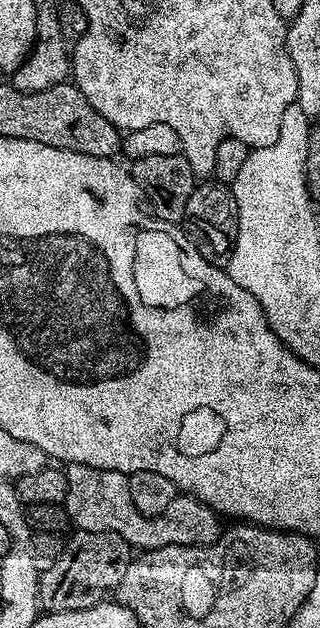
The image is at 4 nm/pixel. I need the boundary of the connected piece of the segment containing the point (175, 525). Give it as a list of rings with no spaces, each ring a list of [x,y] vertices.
[[[67,465],[67,494],[63,500],[70,524],[76,530],[105,531],[119,533],[128,546],[136,545],[136,550],[150,551],[161,547],[201,547],[212,545],[221,532],[220,514],[201,503],[195,497],[177,495],[165,507],[163,513],[155,517],[145,515],[133,503],[130,493],[125,491],[124,474],[108,469],[98,469],[88,465]]]

